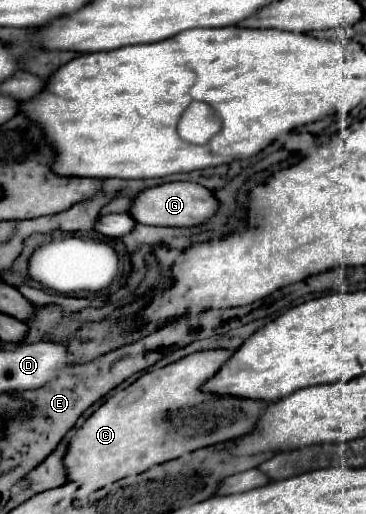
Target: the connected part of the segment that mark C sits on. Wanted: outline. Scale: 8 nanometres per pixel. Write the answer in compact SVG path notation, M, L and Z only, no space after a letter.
M230 350L190 354L166 368L144 374L128 388L110 396L86 418L68 444L64 454L68 482L80 484L84 494L90 494L120 478L142 474L156 464L246 434L268 406L266 402L206 394L200 390L200 384L212 378L230 354Z

